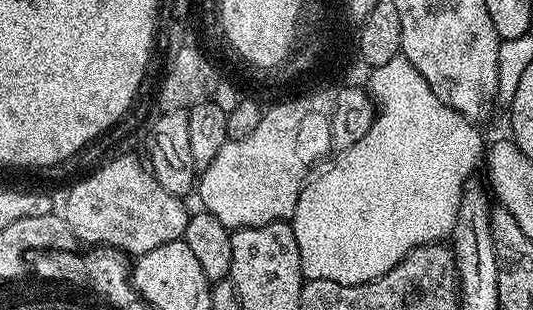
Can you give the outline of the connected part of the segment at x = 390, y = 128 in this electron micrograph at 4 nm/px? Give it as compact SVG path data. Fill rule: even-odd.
M402 55L389 59L389 63L384 65L374 66L370 73L371 85L369 84L369 89L377 106L375 122L371 124L369 131L365 131L365 135L361 135L361 139L357 139L357 143L353 143L345 152L338 154L326 166L328 169L320 177L312 176L304 184L301 195L297 199L295 213L289 219L293 231L297 235L297 247L301 251L303 275L308 281L329 279L333 283L342 285L360 285L366 281L376 281L377 278L384 277L401 258L409 255L417 247L433 245L452 236L452 232L447 230L447 177L443 177L443 185L439 185L439 177L435 177L435 99L437 95L423 81L417 67L413 67L413 63L409 63L409 59Z

